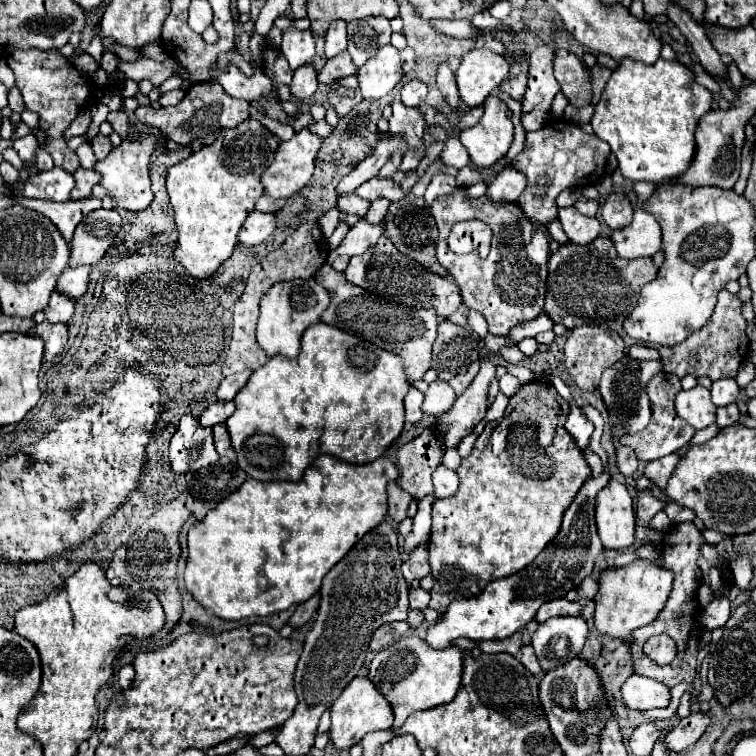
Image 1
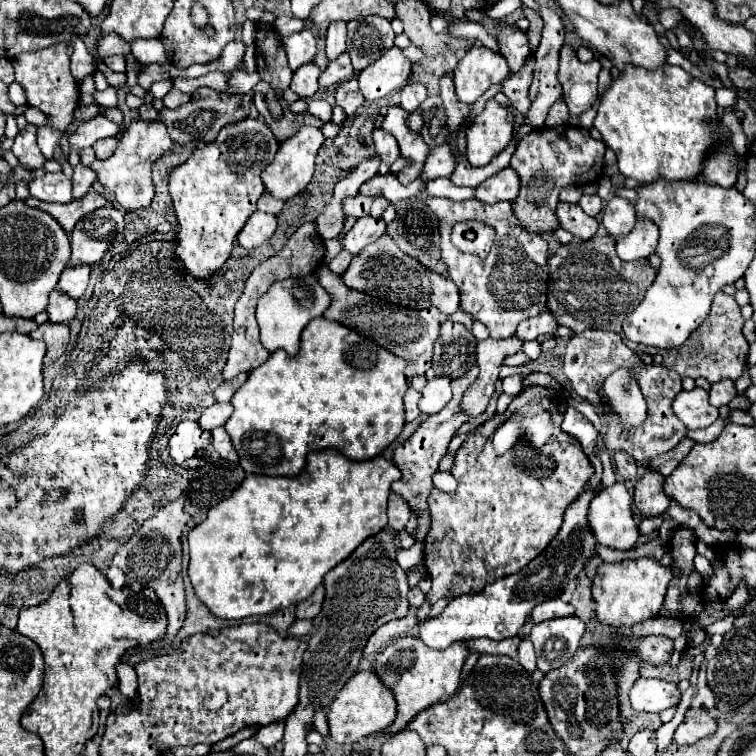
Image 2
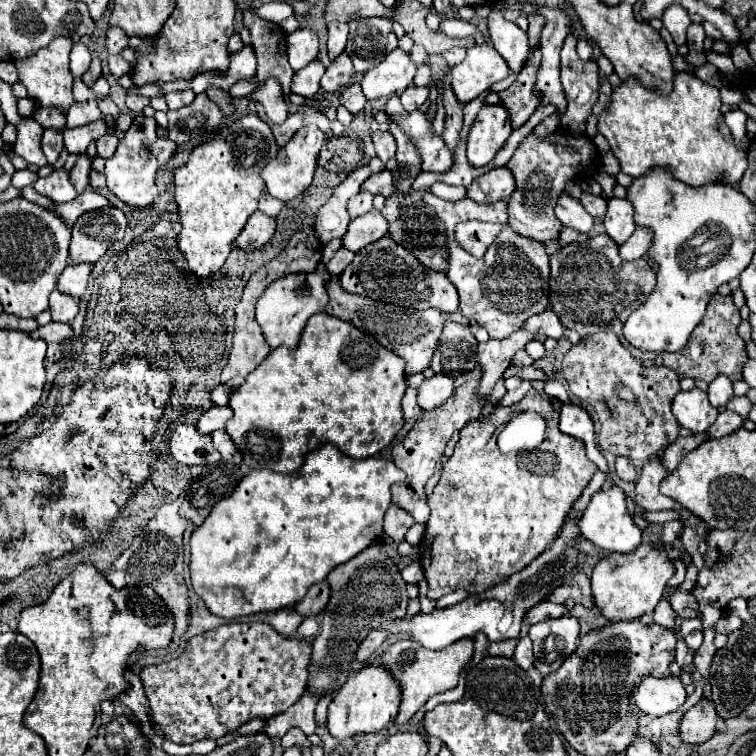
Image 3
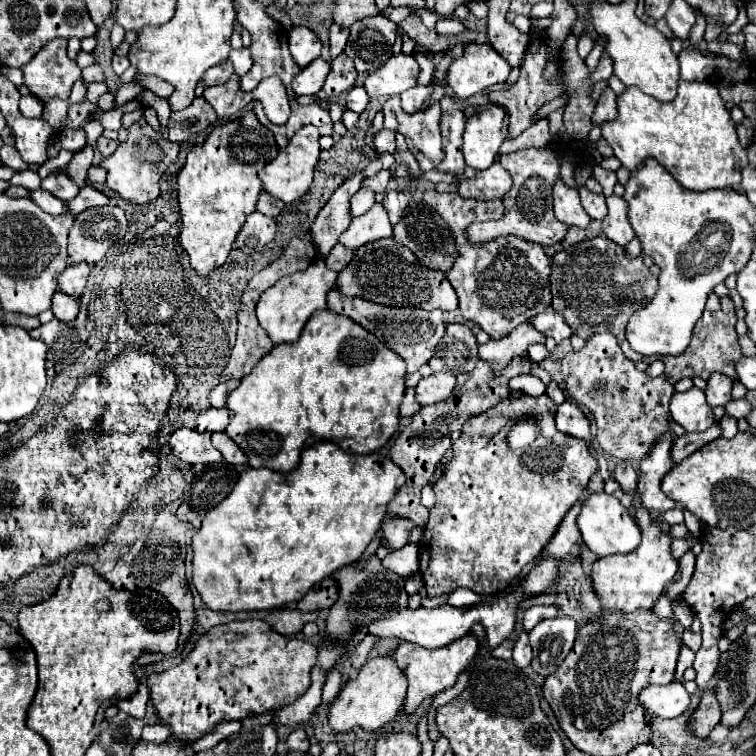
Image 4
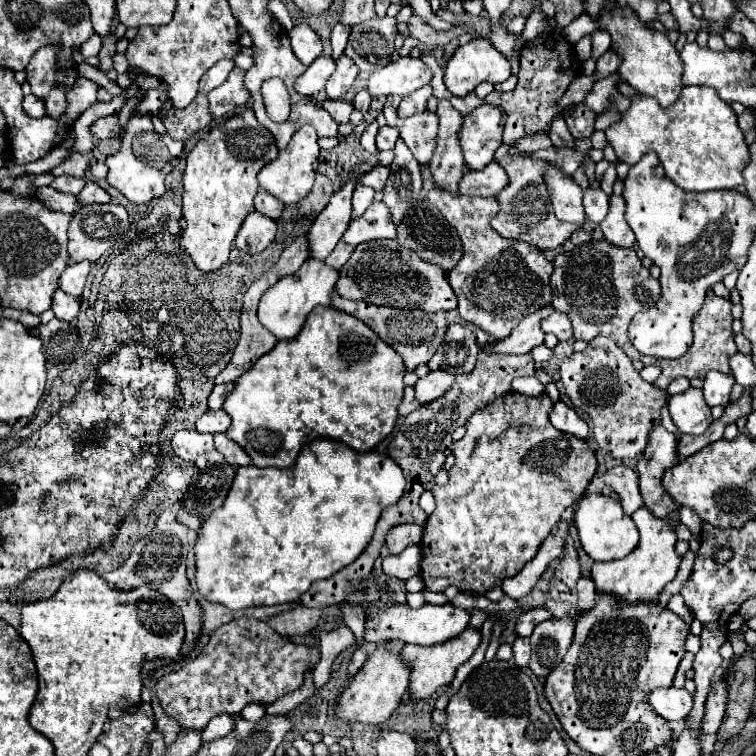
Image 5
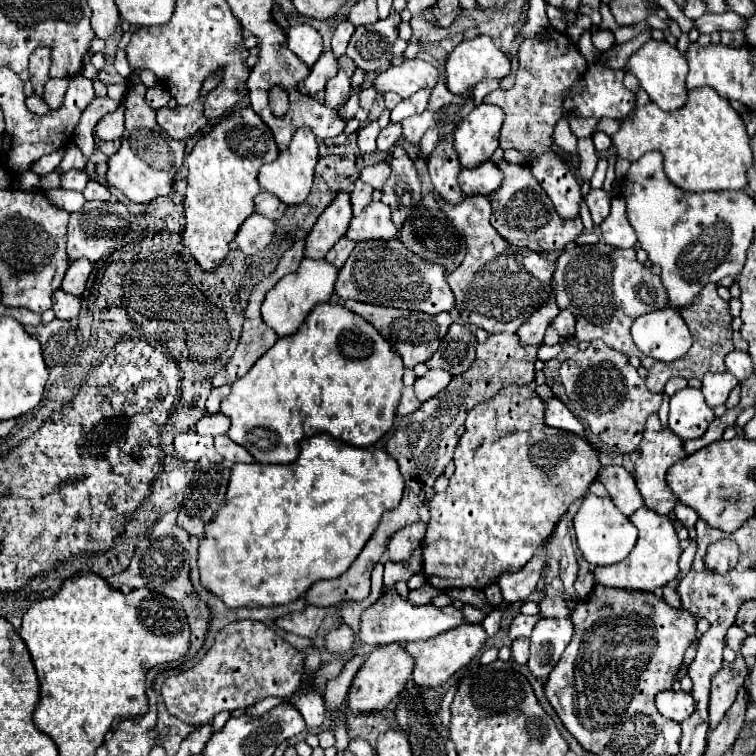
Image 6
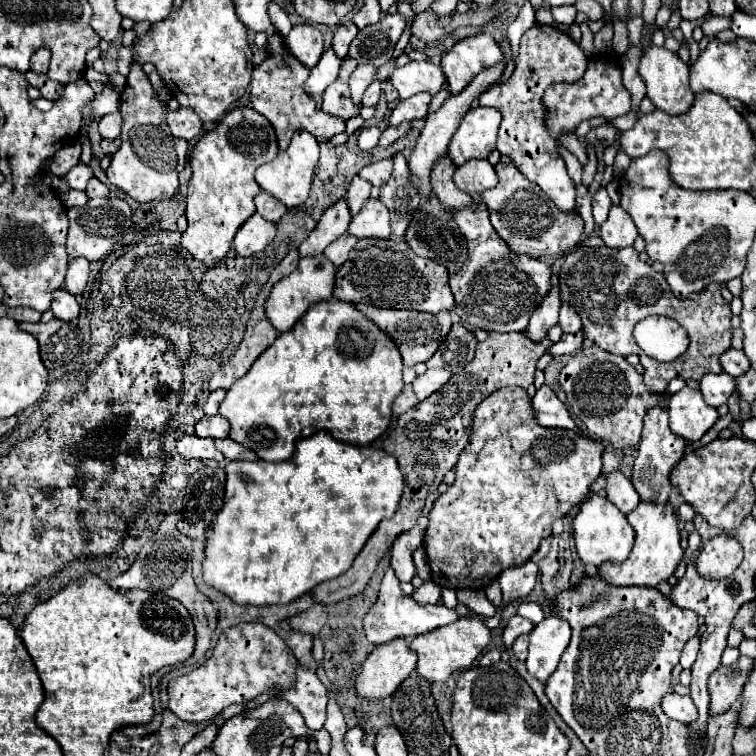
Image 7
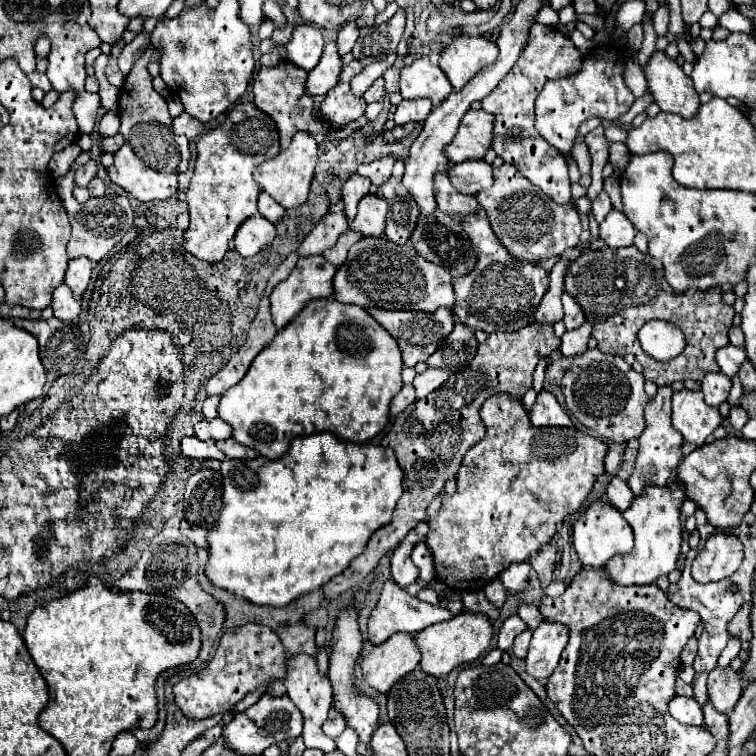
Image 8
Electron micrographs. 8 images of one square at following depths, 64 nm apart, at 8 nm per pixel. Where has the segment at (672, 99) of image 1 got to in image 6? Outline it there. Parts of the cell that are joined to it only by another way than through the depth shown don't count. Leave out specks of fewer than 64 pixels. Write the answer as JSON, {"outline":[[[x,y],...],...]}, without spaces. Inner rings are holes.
{"outline":[[[712,88],[690,90],[684,108],[676,112],[664,112],[654,102],[638,106],[634,118],[620,126],[612,142],[618,148],[618,156],[630,162],[648,150],[662,152],[666,176],[688,192],[744,190],[748,186],[746,172],[752,166],[750,136],[740,114]]]}

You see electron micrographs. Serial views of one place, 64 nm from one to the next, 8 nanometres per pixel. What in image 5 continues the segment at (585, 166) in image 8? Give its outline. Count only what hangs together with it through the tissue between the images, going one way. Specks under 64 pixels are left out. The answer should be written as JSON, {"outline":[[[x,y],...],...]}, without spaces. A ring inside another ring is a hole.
{"outline":[[[563,116],[554,118],[548,136],[550,136],[550,140],[552,140],[552,144],[556,146],[556,148],[572,148],[572,146],[574,146],[574,138],[572,138],[572,134],[568,132],[568,126],[566,126]]]}

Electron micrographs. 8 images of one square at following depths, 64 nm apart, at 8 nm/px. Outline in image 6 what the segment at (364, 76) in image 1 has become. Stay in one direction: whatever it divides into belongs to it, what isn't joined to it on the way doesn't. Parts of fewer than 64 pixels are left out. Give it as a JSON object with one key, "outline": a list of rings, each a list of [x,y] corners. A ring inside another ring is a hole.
{"outline":[[[414,58],[414,60],[404,60],[404,64],[400,66],[390,66],[374,80],[374,84],[380,92],[392,90],[402,98],[408,98],[422,88],[434,90],[434,86],[438,84],[438,78],[440,78],[440,72],[432,64]]]}

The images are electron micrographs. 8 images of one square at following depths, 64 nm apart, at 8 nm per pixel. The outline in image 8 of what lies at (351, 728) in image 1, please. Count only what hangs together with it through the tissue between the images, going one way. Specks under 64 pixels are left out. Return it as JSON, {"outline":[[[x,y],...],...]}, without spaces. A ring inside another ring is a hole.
{"outline":[[[398,632],[386,642],[378,644],[368,652],[360,666],[364,680],[380,694],[388,692],[396,680],[412,672],[420,664],[420,648],[414,636]]]}

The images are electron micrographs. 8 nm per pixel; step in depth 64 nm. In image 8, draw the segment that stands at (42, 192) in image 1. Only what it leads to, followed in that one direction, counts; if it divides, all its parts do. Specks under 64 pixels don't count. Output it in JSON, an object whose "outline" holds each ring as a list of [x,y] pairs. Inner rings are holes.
{"outline":[[[88,160],[82,168],[78,168],[74,182],[76,182],[78,186],[88,186],[90,180],[96,176],[96,172],[98,172],[98,162],[96,162],[96,160]]]}

